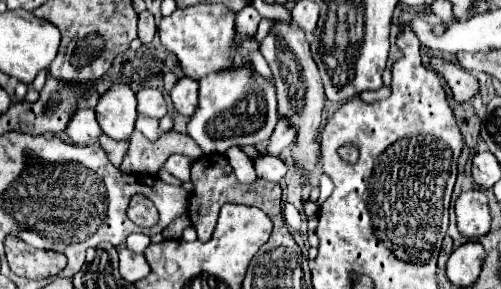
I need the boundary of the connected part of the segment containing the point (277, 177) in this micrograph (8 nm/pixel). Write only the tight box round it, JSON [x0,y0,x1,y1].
[256,156,286,182]

